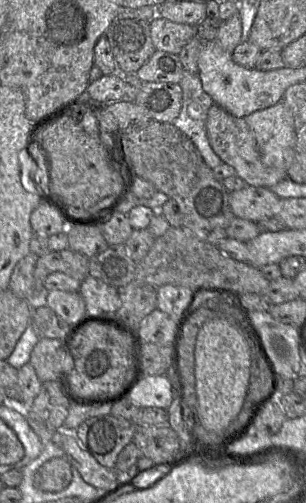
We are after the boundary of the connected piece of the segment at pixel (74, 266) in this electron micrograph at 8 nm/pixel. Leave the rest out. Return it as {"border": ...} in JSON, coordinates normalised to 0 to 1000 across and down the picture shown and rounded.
{"border":[[[225,493],[127,509],[111,539],[118,579],[144,575],[150,551],[173,541],[212,543],[268,561],[291,547],[291,513]]]}

